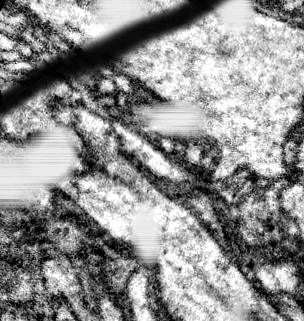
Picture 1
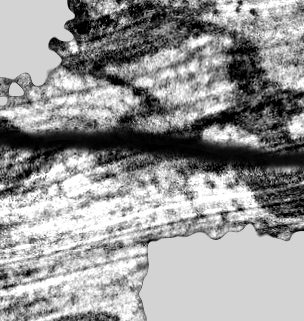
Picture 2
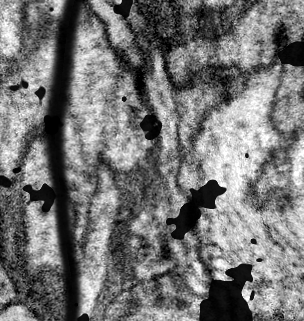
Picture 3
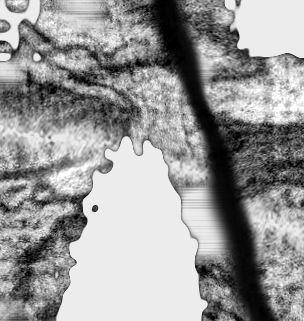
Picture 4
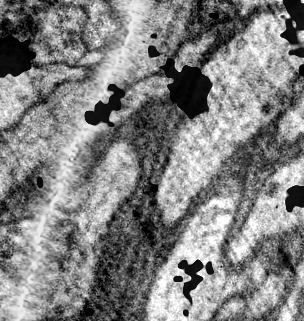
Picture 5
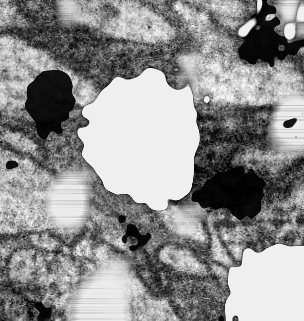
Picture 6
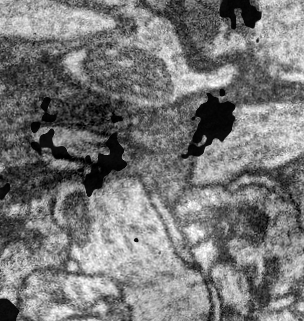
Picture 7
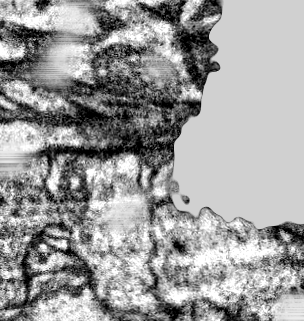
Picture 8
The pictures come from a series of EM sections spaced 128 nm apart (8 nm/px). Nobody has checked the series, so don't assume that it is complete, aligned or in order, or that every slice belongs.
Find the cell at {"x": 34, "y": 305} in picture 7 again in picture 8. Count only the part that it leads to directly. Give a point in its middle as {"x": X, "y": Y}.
{"x": 42, "y": 259}

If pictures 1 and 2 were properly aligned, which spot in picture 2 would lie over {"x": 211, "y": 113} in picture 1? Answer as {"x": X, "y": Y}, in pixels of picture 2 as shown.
{"x": 112, "y": 196}

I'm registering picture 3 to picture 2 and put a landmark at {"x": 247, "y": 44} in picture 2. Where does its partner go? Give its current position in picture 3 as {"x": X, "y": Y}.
{"x": 27, "y": 98}

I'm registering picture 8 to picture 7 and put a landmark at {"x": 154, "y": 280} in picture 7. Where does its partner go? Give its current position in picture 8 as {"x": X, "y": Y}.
{"x": 125, "y": 271}

